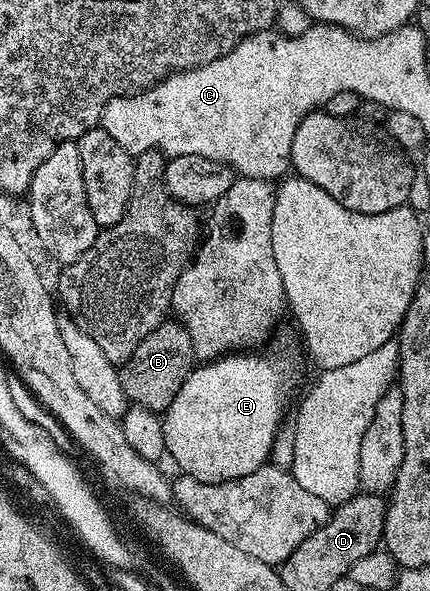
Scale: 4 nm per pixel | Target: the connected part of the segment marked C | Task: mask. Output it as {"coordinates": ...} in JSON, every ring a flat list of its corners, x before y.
{"coordinates":[[316,23,311,27,315,28,305,29,300,36,282,36,276,30,255,32,213,62,186,72,172,72,143,92,113,98,103,108,101,127,136,158,156,150,167,158,197,154,229,165,239,176,278,181,286,177,291,168,290,147,297,126,310,112,326,106,333,94,353,90,362,99,376,100,387,108,395,104,391,92,379,96,379,88,375,88,375,80,379,80,383,72,379,72,379,52,375,52,375,60,371,60,371,48,379,48,379,44,332,24]]}

